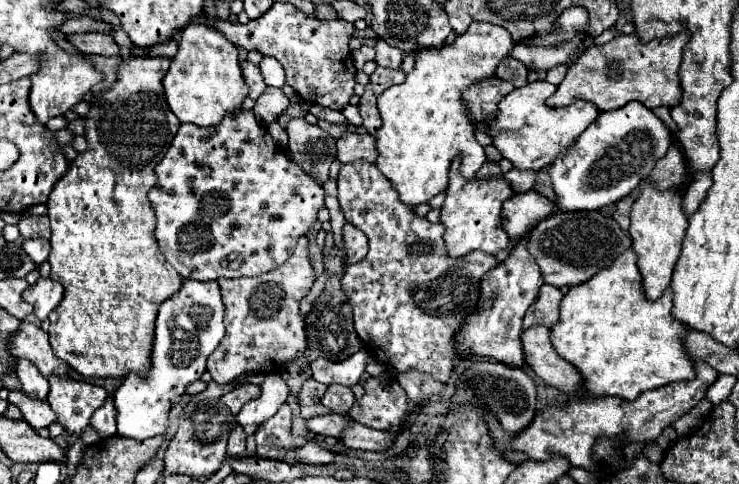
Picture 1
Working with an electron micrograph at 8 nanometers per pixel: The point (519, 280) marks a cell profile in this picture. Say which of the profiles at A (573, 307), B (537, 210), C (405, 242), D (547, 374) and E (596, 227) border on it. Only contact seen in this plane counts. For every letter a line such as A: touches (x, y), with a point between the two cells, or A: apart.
A: apart
B: touches (520, 237)
C: touches (471, 311)
D: touches (521, 346)
E: touches (534, 259)

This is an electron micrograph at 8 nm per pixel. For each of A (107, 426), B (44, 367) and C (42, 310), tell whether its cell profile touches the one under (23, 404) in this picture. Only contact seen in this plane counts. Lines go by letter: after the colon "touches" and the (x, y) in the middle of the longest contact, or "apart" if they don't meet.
A: apart
B: apart
C: apart

